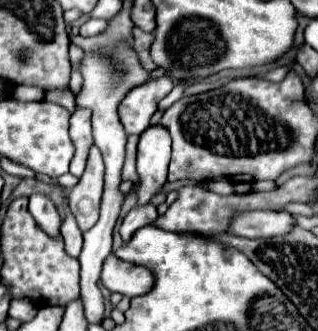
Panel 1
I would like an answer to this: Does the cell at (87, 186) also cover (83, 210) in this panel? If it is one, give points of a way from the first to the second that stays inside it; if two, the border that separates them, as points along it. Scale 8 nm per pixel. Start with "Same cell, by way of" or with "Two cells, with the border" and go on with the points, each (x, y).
Same cell, by way of (95, 204)

